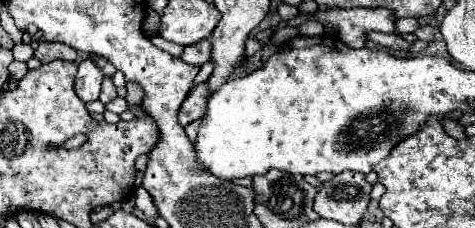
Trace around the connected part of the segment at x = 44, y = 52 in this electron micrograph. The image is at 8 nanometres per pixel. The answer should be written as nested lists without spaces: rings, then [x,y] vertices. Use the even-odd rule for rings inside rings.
[[[40,42],[40,46],[36,48],[34,54],[44,64],[48,64],[50,60],[56,60],[58,58],[75,62],[77,55],[73,48],[66,48],[66,44],[58,44],[58,42]]]

